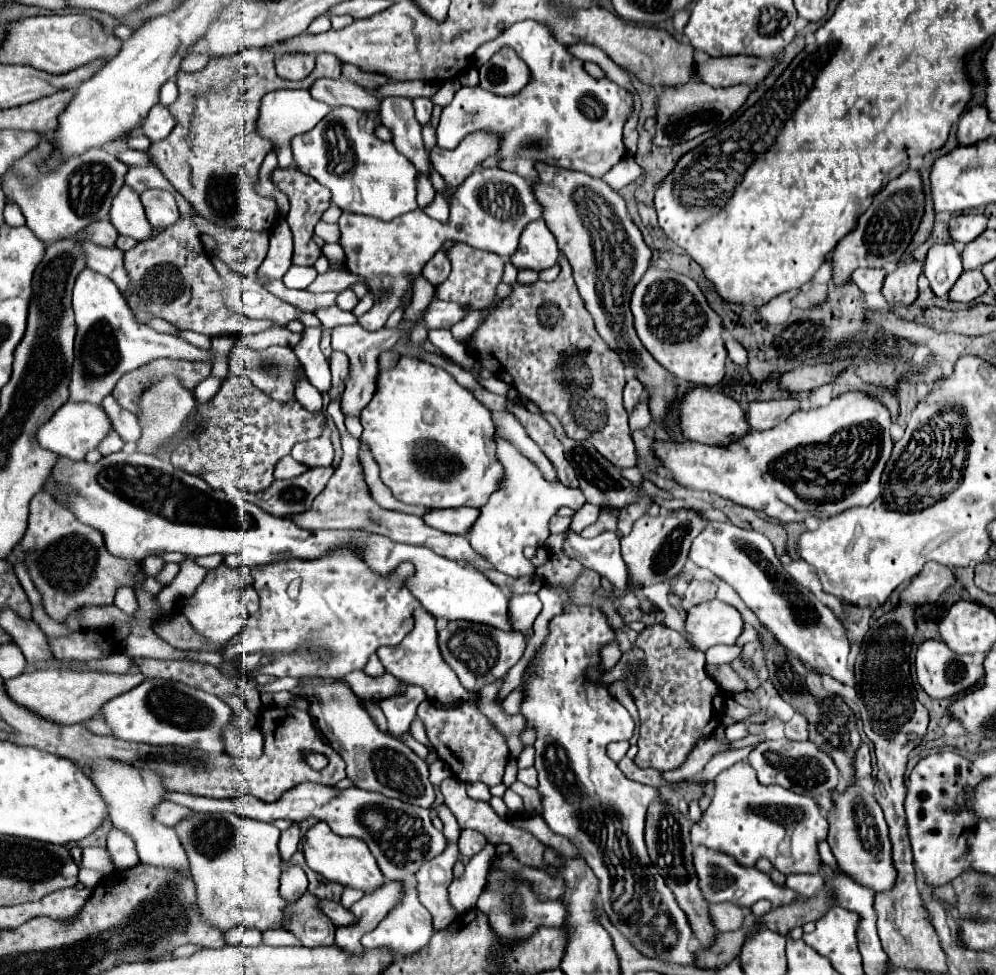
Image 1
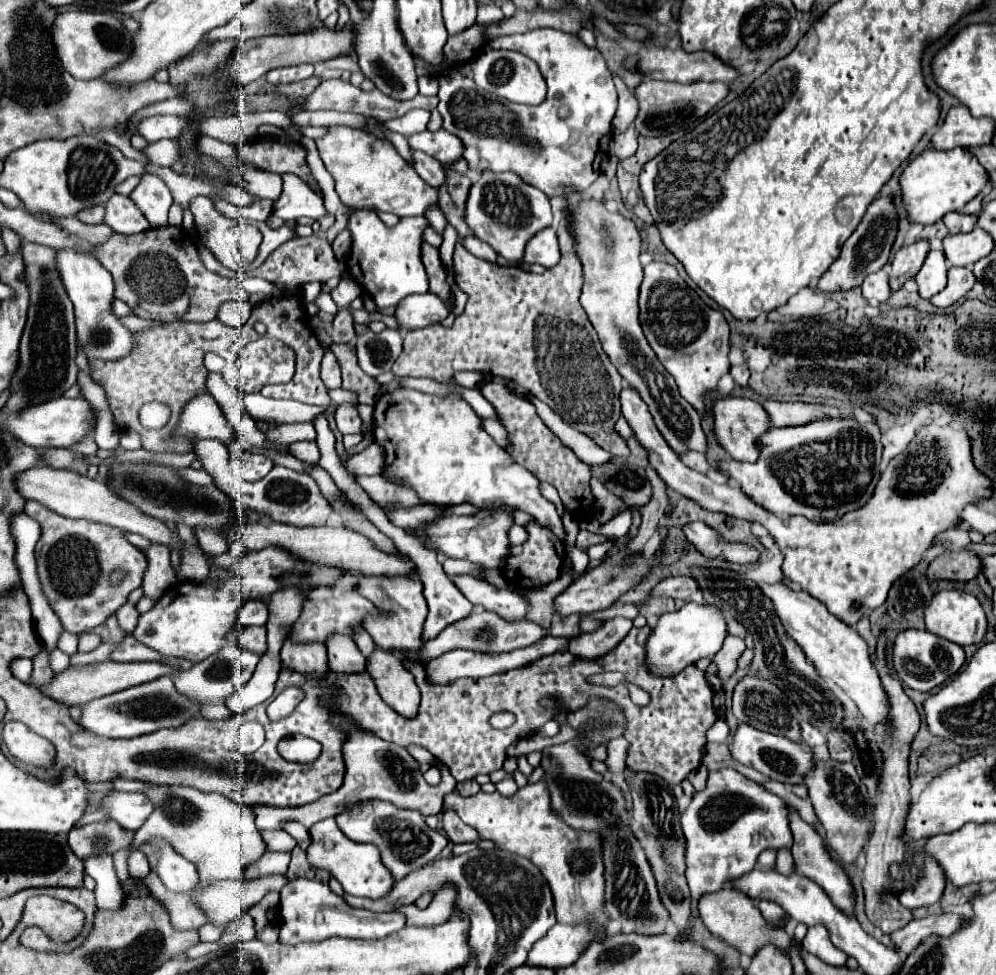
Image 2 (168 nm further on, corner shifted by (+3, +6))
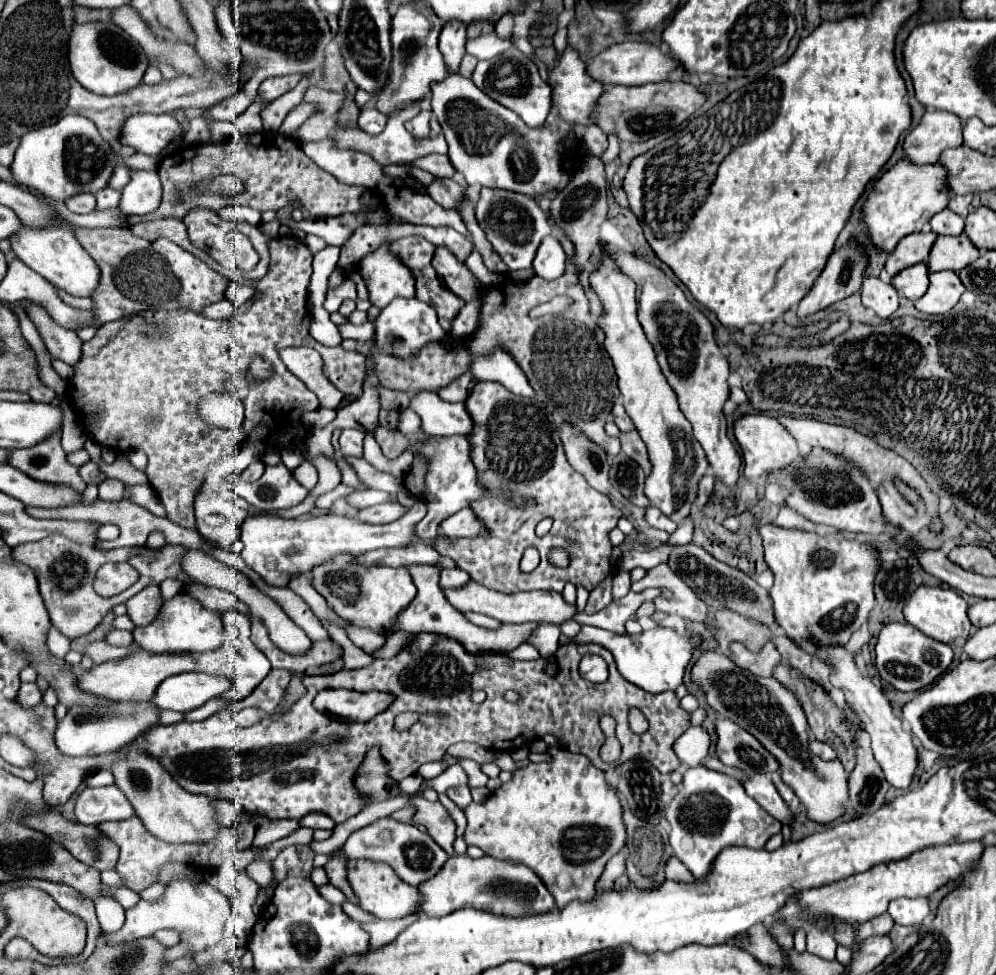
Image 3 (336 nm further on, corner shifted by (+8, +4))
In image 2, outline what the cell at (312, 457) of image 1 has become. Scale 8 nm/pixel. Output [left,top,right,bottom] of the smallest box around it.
[288,441,320,463]

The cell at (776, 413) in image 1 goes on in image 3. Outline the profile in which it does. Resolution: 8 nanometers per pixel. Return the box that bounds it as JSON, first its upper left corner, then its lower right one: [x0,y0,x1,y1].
[775,415,941,531]

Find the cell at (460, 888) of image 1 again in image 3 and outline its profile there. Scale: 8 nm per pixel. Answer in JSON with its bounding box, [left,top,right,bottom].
[342,900,376,923]

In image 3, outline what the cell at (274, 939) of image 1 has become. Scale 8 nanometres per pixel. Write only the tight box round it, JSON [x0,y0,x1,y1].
[247,861,273,887]

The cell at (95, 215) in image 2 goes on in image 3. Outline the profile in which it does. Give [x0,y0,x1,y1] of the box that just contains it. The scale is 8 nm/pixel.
[65,193,95,213]

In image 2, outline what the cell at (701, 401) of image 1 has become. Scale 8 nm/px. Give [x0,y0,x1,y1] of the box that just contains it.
[714,397,772,463]

